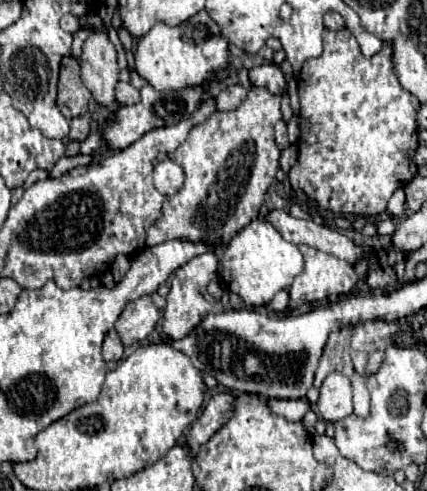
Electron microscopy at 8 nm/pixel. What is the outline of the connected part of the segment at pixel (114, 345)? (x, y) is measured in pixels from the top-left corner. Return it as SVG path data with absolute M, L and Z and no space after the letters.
M109 331L103 341L103 359L105 361L119 361L123 357L123 343L115 331Z

